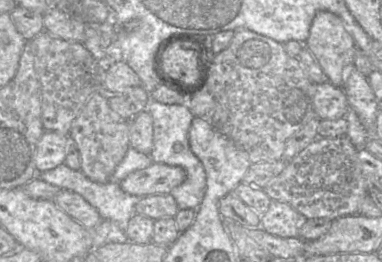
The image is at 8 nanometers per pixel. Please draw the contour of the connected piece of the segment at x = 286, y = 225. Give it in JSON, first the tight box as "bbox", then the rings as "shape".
{"bbox":[261,199,307,237],"shape":[[[271,199],[268,210],[261,215],[261,228],[278,237],[299,237],[307,218],[290,205]]]}

